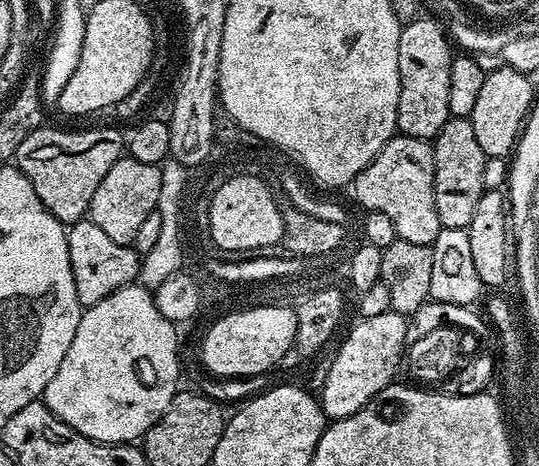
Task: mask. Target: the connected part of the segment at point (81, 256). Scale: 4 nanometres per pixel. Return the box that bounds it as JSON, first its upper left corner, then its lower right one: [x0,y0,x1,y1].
[65,218,141,309]

